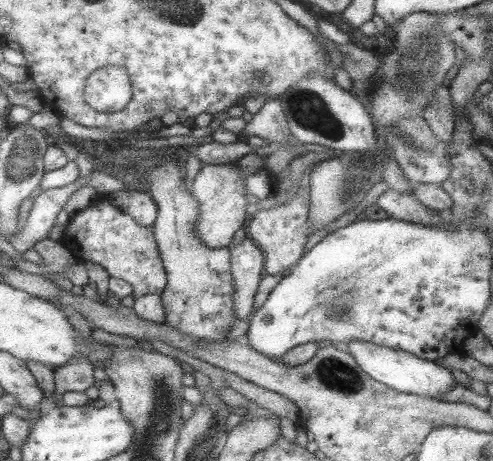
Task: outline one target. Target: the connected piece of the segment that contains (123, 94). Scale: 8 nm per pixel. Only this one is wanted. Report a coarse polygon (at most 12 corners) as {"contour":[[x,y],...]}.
{"contour":[[121,65],[89,79],[87,102],[102,113],[134,99],[130,72]]}

